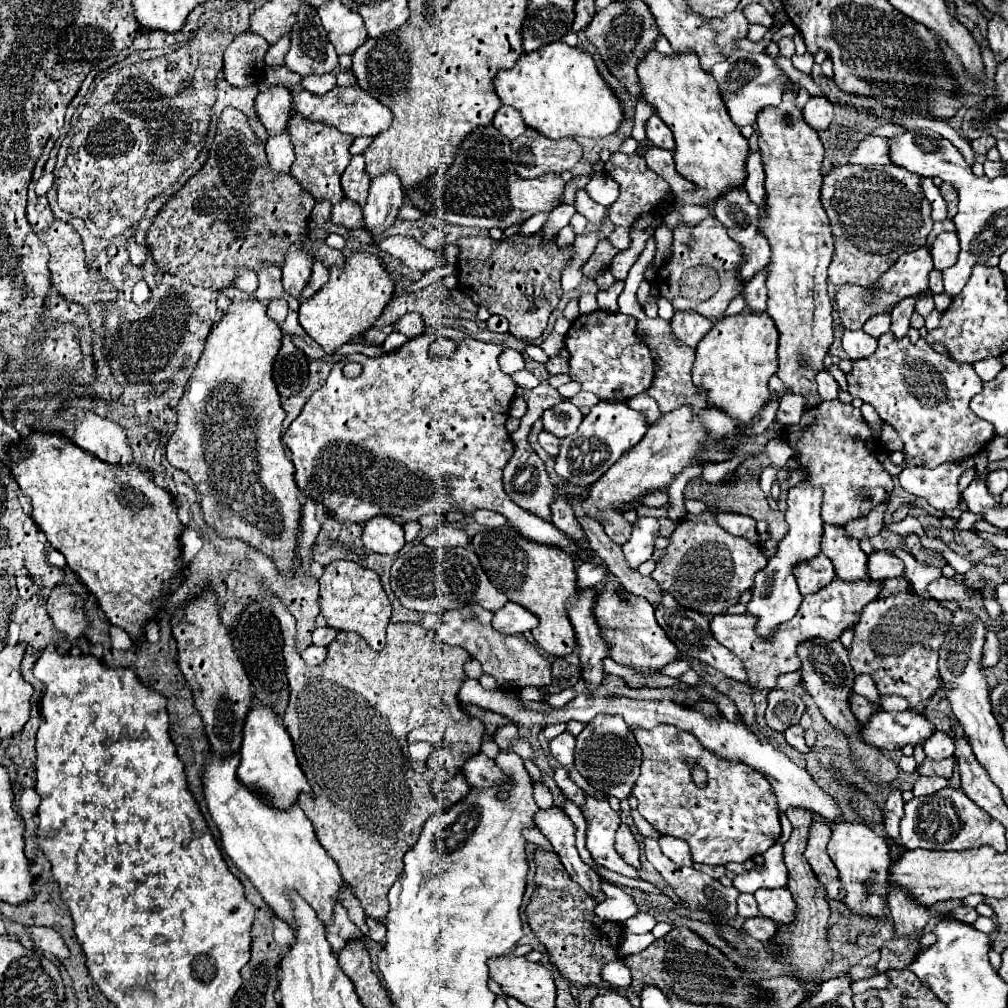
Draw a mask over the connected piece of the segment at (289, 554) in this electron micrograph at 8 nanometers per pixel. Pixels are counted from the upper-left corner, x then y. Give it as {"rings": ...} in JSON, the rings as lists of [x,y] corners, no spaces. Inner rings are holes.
{"rings":[[[248,300],[248,302],[232,302],[230,310],[224,314],[222,322],[216,324],[206,340],[206,346],[204,346],[204,352],[200,356],[200,362],[188,382],[188,388],[178,404],[178,428],[176,432],[172,434],[172,438],[168,440],[168,446],[166,446],[166,452],[168,452],[168,462],[186,472],[190,476],[190,480],[194,482],[194,486],[198,488],[200,496],[202,496],[202,512],[204,512],[204,520],[208,526],[212,526],[216,530],[218,536],[222,538],[228,538],[228,540],[242,540],[246,542],[250,548],[266,554],[268,558],[274,560],[276,568],[286,576],[290,578],[292,576],[292,566],[294,566],[294,560],[296,560],[296,546],[298,546],[298,534],[300,534],[300,518],[302,518],[302,506],[304,506],[304,498],[300,498],[300,490],[296,486],[296,480],[294,480],[294,464],[290,462],[290,458],[286,456],[286,448],[284,448],[284,442],[280,438],[280,430],[282,430],[282,422],[286,418],[286,412],[282,410],[280,406],[280,394],[276,390],[276,384],[272,380],[272,364],[274,364],[274,358],[276,358],[276,352],[280,350],[280,338],[282,338],[282,332],[280,332],[280,326],[268,318],[266,314],[266,306],[268,302],[260,302],[260,300]]]}

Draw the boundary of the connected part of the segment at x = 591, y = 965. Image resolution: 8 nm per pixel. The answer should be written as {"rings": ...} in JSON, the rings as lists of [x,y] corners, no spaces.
{"rings":[[[538,848],[534,854],[534,862],[536,862],[536,892],[532,894],[530,904],[526,906],[526,916],[532,932],[544,944],[546,952],[550,954],[550,960],[556,964],[558,972],[566,980],[572,980],[576,984],[610,988],[600,978],[600,970],[604,964],[620,958],[618,946],[622,926],[614,922],[604,922],[594,914],[592,896],[588,896],[580,888],[580,884],[576,884],[568,876],[564,866],[560,864],[560,858],[554,852],[544,852]]]}

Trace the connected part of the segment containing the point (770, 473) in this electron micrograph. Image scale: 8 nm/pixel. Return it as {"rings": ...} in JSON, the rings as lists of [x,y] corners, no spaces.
{"rings":[[[766,467],[760,476],[760,488],[766,495],[771,493],[771,487],[776,479],[777,470],[772,467]]]}

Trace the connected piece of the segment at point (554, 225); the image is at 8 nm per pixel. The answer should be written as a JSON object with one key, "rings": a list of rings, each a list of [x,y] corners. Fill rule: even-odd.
{"rings":[[[562,204],[560,208],[554,208],[550,214],[548,214],[548,220],[546,220],[546,224],[540,228],[540,232],[542,232],[542,238],[554,238],[568,222],[570,222],[570,218],[576,214],[576,208],[574,206],[570,206],[570,204]]]}

